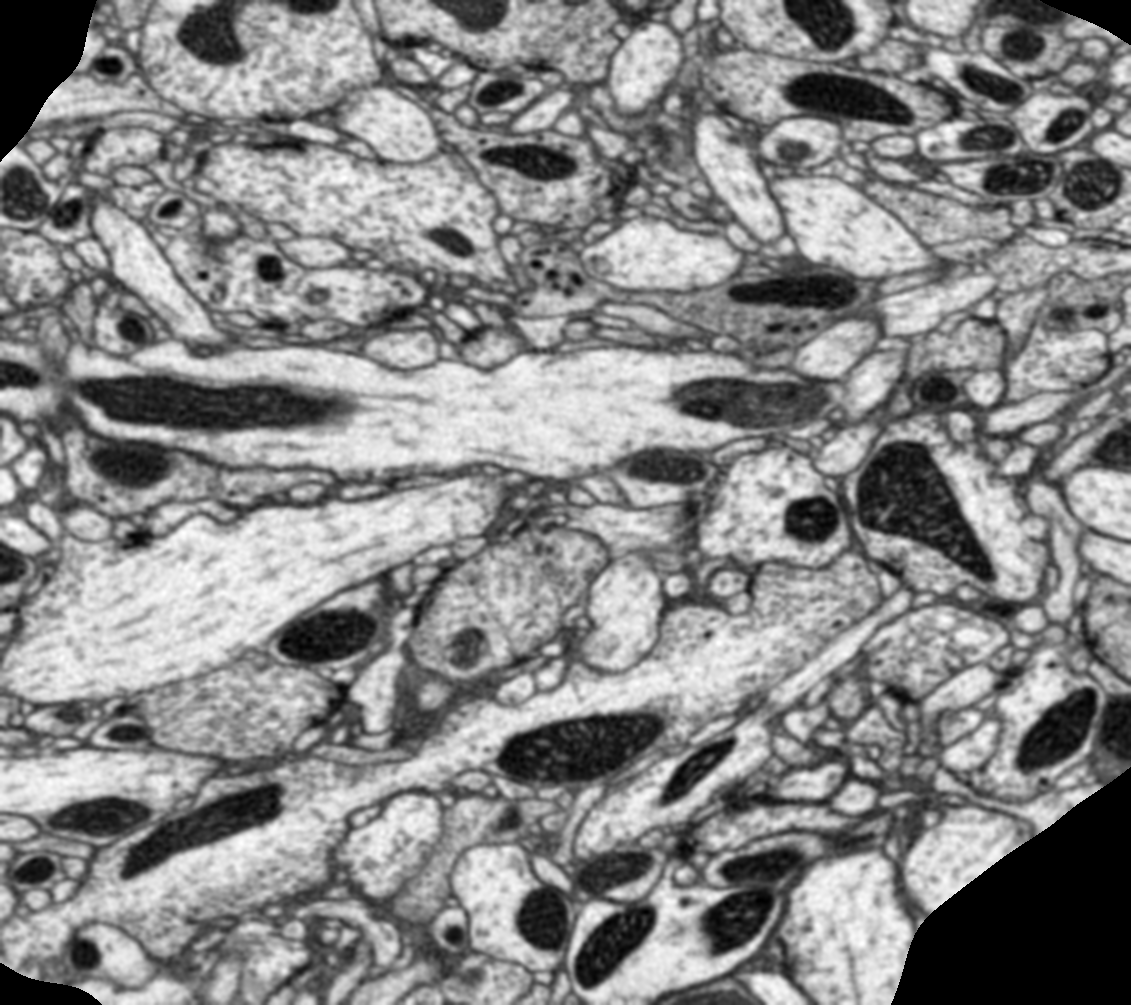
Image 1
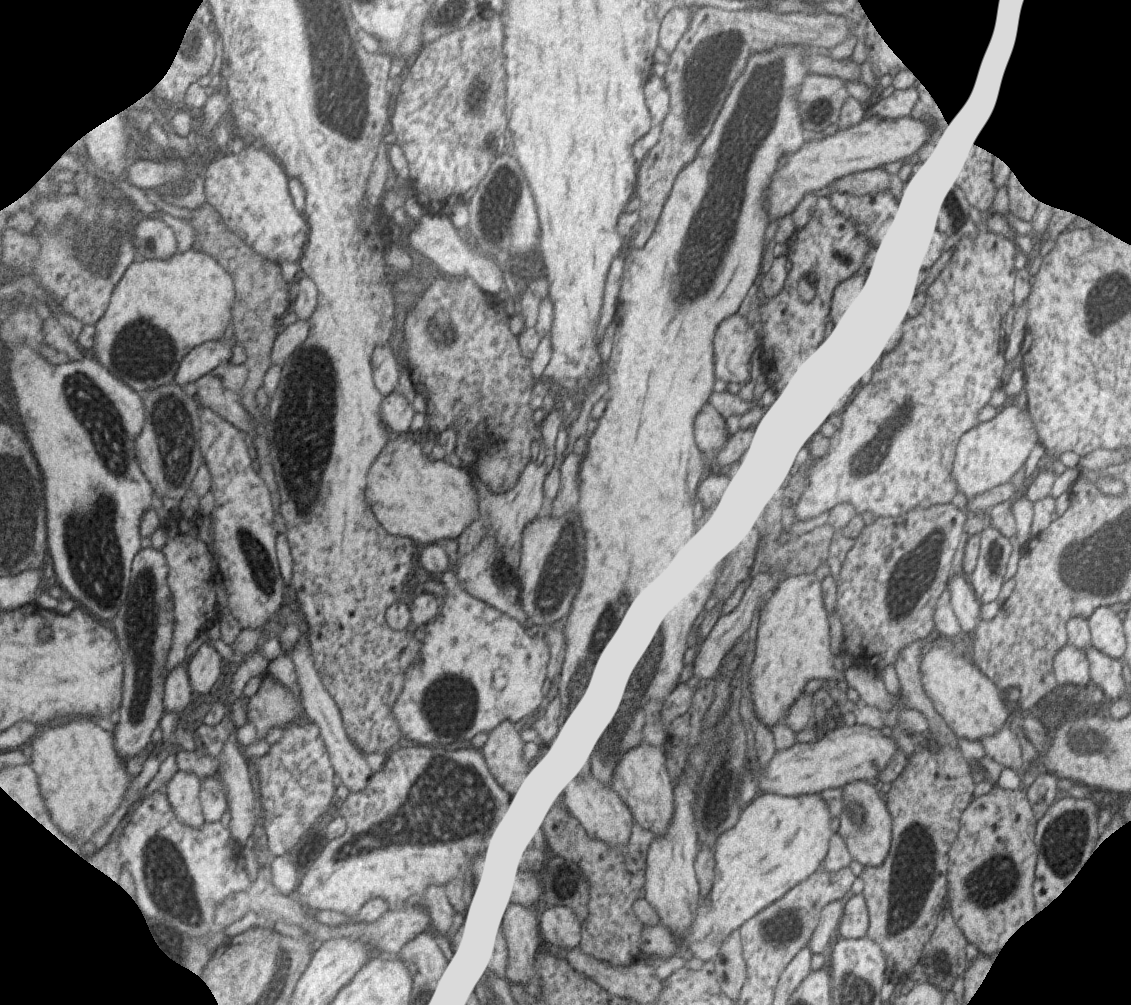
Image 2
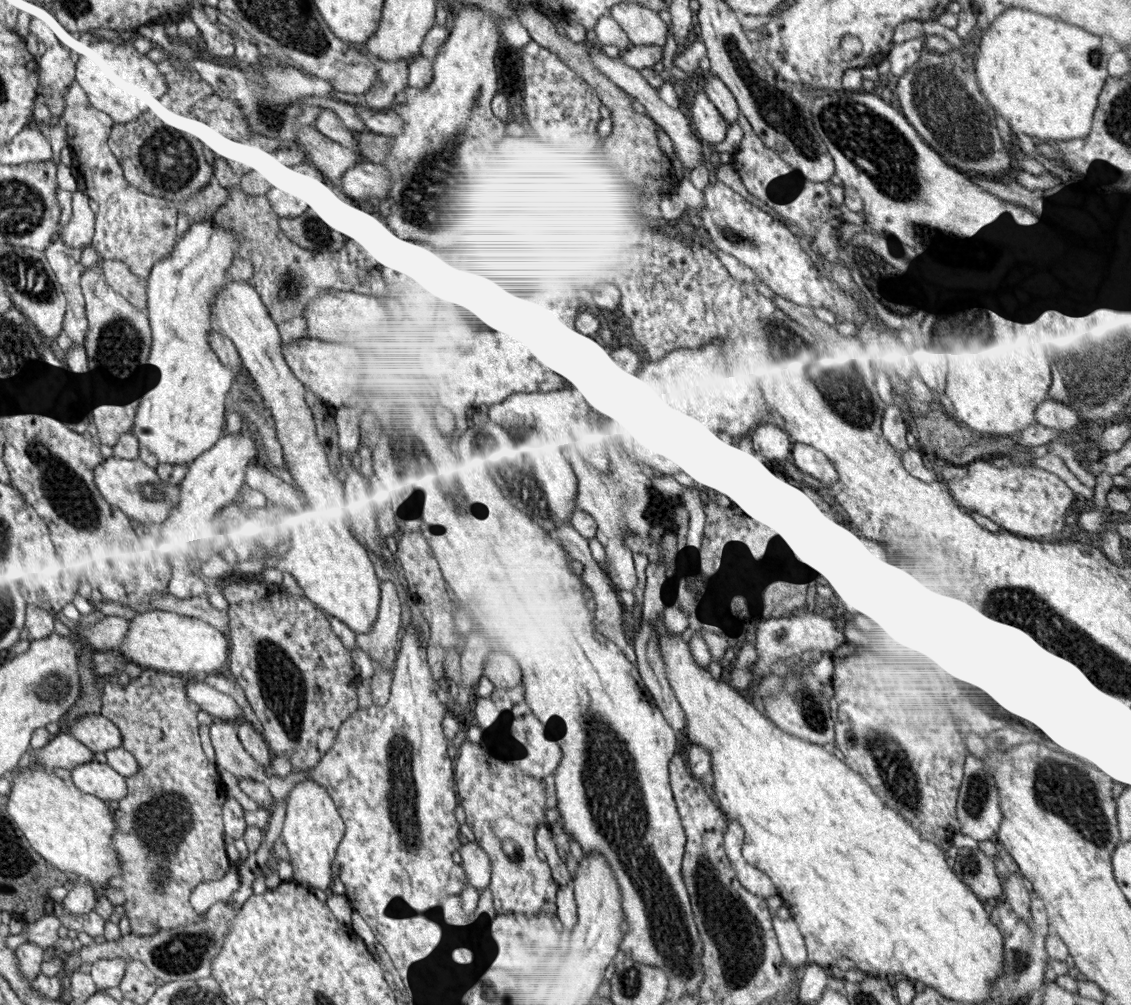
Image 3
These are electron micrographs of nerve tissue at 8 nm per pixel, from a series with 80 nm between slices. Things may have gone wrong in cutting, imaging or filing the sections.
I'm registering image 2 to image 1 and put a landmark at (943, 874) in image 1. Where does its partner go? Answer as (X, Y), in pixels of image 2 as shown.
(82, 765)

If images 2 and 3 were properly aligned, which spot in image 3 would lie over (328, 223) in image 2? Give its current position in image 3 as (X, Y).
(945, 525)

